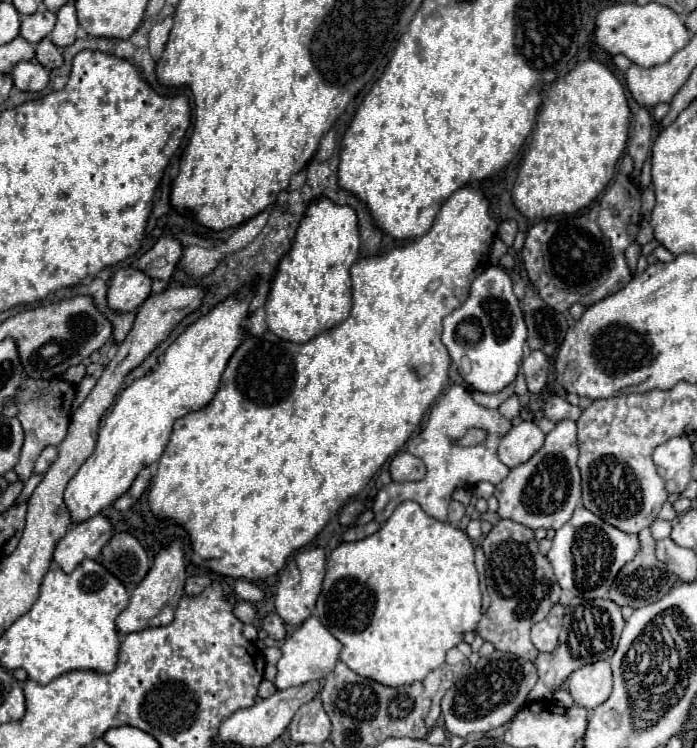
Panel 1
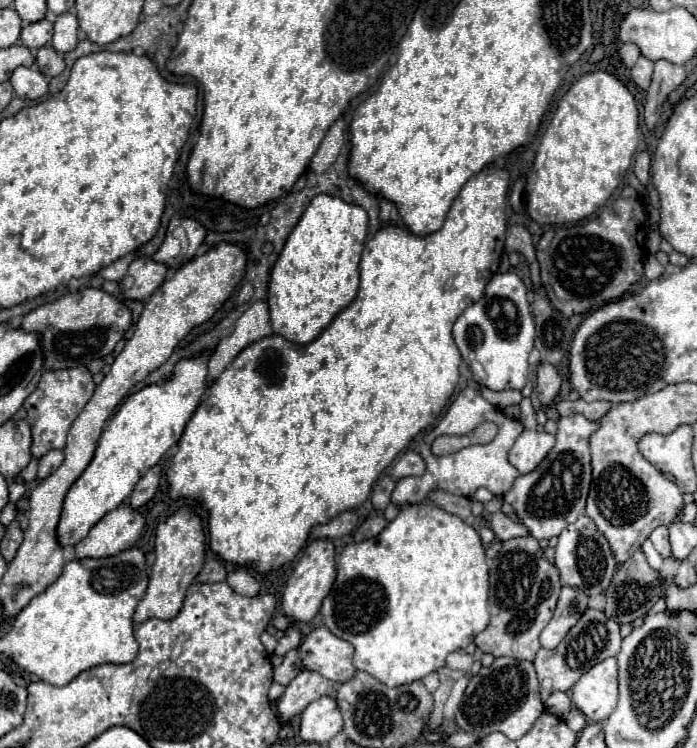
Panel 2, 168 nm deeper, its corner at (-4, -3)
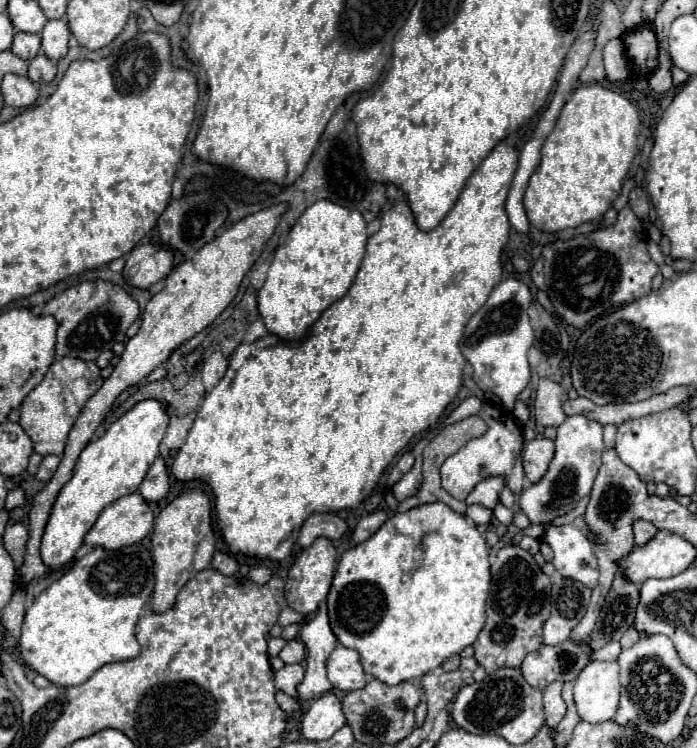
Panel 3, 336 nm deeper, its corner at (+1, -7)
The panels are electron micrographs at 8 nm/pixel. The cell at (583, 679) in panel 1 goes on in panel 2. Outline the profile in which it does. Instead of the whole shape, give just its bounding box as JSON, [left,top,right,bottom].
[571,657,617,721]

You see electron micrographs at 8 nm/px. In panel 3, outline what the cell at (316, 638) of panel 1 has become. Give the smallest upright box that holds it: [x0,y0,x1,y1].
[326,645,366,691]

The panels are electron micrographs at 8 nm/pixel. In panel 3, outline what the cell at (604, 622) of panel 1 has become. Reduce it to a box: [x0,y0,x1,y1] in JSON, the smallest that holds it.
[522,639,590,691]

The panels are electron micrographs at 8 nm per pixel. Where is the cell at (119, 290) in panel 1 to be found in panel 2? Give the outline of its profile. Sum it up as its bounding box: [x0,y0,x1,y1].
[123,257,167,301]

